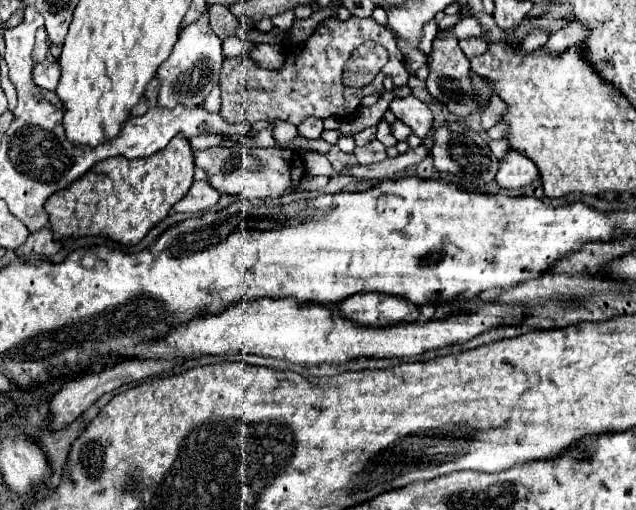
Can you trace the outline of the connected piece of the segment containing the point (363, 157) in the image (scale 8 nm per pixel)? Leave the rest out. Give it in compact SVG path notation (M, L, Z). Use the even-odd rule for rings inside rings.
M377 139L368 142L362 148L356 148L354 154L360 164L372 164L372 162L380 162L380 160L387 158L386 146Z

